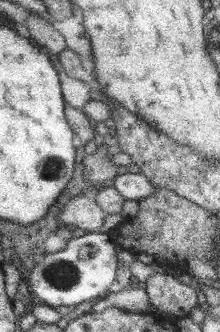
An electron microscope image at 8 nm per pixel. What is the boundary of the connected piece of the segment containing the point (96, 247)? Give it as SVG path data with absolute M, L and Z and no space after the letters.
M88 232L84 236L74 237L68 248L59 253L47 253L33 269L30 275L29 289L51 308L81 305L85 301L106 297L113 283L117 281L119 271L117 245L106 233Z

